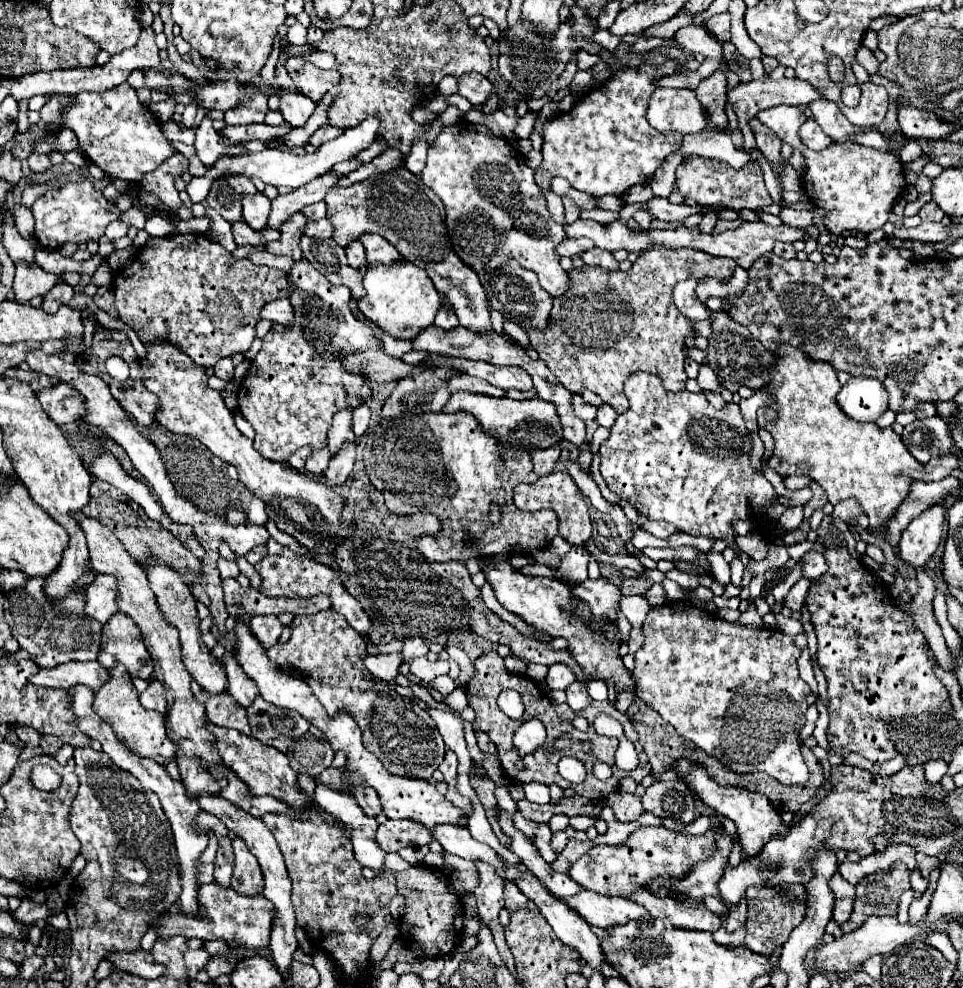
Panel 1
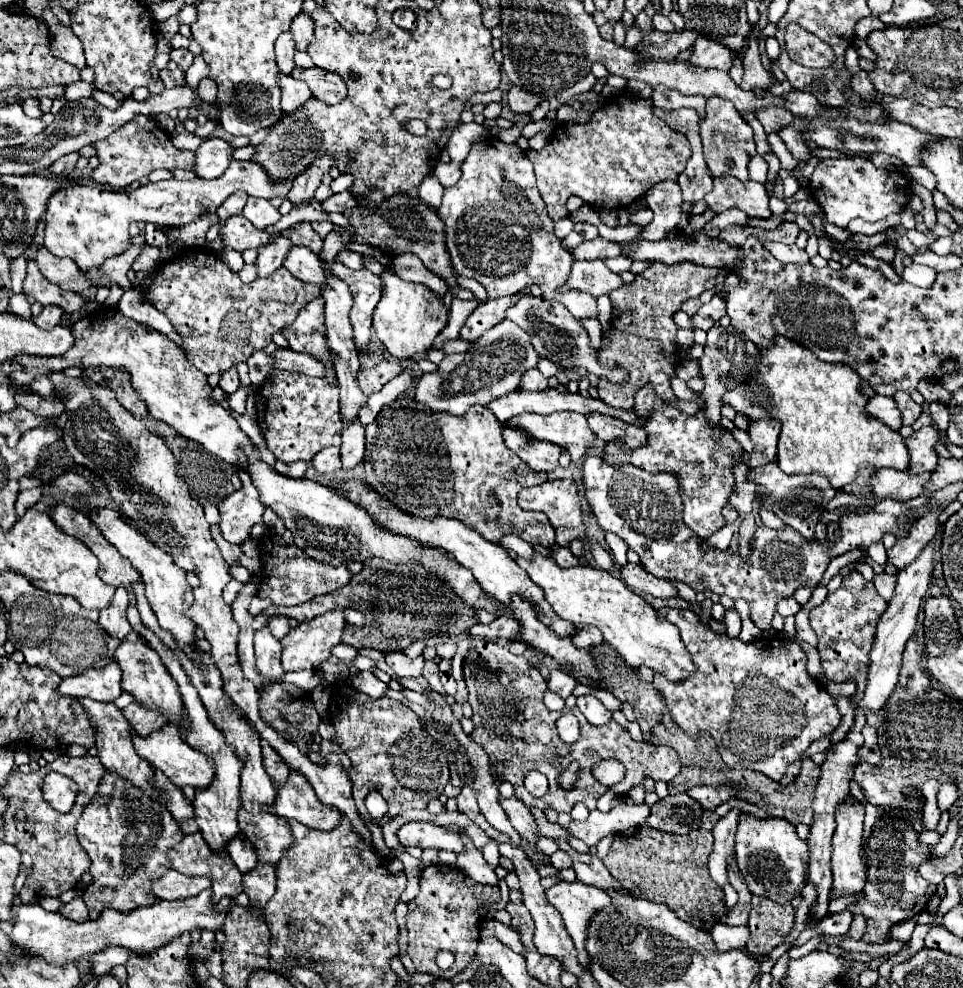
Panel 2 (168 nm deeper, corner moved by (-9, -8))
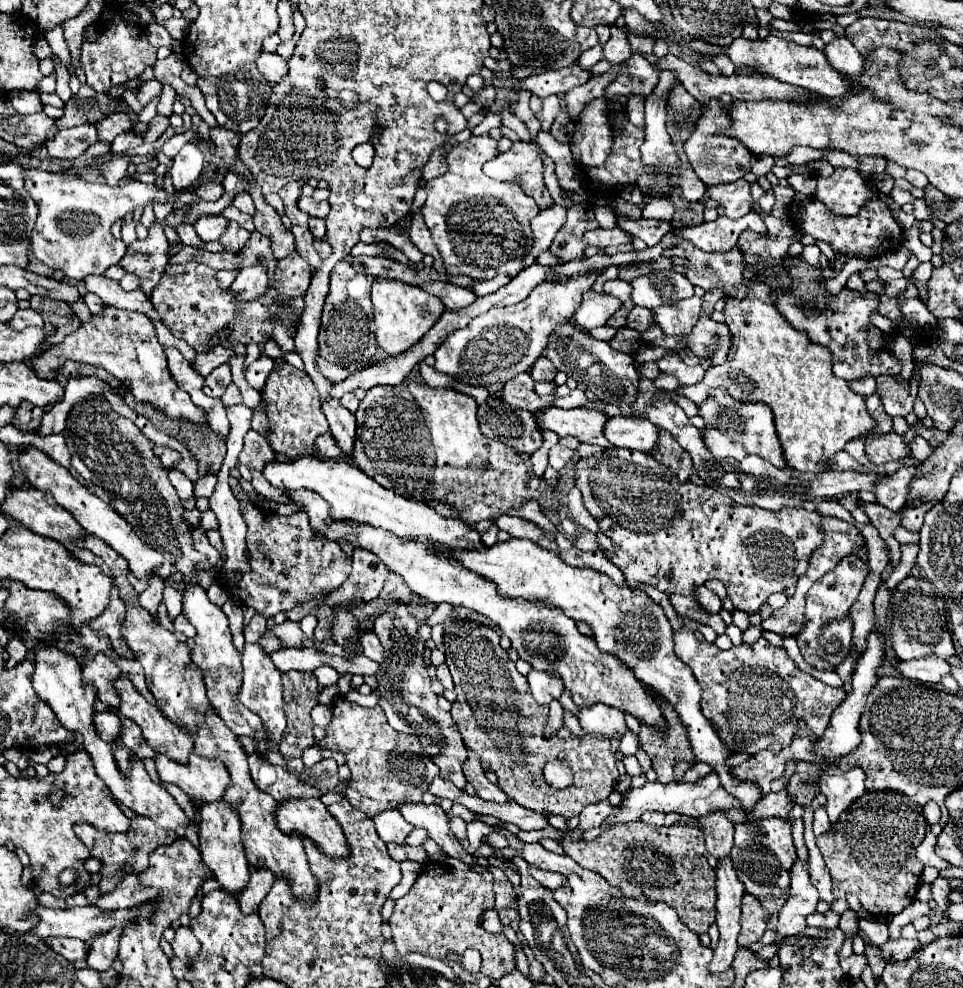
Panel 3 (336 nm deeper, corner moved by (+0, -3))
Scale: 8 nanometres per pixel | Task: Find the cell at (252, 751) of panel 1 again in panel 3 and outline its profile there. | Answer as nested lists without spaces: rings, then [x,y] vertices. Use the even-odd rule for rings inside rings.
[[[319,798],[281,802],[277,808],[277,826],[285,834],[309,838],[331,860],[349,856],[349,844],[339,822],[327,812],[327,806]]]

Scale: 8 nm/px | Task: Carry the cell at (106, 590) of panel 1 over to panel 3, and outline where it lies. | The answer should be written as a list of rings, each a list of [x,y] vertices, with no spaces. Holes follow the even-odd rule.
[[[111,590],[111,604],[107,606],[107,610],[93,618],[89,622],[89,628],[91,630],[101,630],[109,636],[111,640],[111,646],[113,650],[123,656],[123,658],[133,658],[133,652],[129,650],[129,646],[125,646],[125,640],[121,638],[121,626],[123,626],[123,620],[125,620],[125,604],[121,602],[117,590]]]

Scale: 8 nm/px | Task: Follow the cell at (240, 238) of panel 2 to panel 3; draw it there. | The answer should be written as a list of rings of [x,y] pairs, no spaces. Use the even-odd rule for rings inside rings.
[[[201,216],[201,218],[197,218],[197,222],[193,222],[193,228],[201,240],[211,242],[223,234],[227,224],[229,222],[223,216]]]

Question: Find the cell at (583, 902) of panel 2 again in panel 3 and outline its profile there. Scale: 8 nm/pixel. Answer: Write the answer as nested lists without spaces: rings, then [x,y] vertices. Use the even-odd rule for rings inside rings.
[[[531,866],[531,874],[533,874],[533,878],[535,878],[537,882],[541,882],[541,884],[543,884],[545,888],[549,888],[551,892],[557,890],[557,888],[561,888],[561,886],[565,884],[565,878],[563,878],[561,874],[557,874],[557,872],[545,872],[545,870],[537,868],[537,866]]]

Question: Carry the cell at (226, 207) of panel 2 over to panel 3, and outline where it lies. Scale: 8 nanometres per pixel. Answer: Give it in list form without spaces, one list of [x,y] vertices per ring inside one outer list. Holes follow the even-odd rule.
[[[205,182],[203,186],[199,186],[199,188],[195,190],[195,194],[197,194],[201,200],[209,200],[209,202],[219,200],[221,192],[223,192],[223,188],[221,188],[221,184],[217,184],[217,182]]]

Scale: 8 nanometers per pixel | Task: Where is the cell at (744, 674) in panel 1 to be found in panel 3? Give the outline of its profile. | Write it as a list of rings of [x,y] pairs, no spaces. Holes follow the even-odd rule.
[[[683,626],[679,632],[675,632],[675,654],[693,670],[693,676],[703,688],[703,698],[701,698],[703,716],[715,726],[721,738],[725,738],[725,742],[733,746],[733,752],[747,752],[747,754],[757,754],[761,750],[777,752],[789,746],[793,734],[799,730],[799,724],[809,726],[809,730],[821,736],[825,732],[825,726],[829,726],[829,718],[833,710],[847,696],[843,688],[829,688],[827,684],[815,680],[813,676],[803,674],[783,648],[771,646],[765,638],[757,640],[753,646],[741,644],[729,650],[719,650],[715,644],[697,642],[693,632]]]

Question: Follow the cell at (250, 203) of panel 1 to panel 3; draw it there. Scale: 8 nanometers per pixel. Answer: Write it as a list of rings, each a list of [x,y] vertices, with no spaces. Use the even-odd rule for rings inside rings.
[[[247,192],[237,194],[237,196],[235,196],[235,200],[233,200],[233,206],[237,206],[241,212],[247,212],[247,214],[253,214],[253,210],[255,210],[253,200],[251,200],[251,196],[249,196]]]

